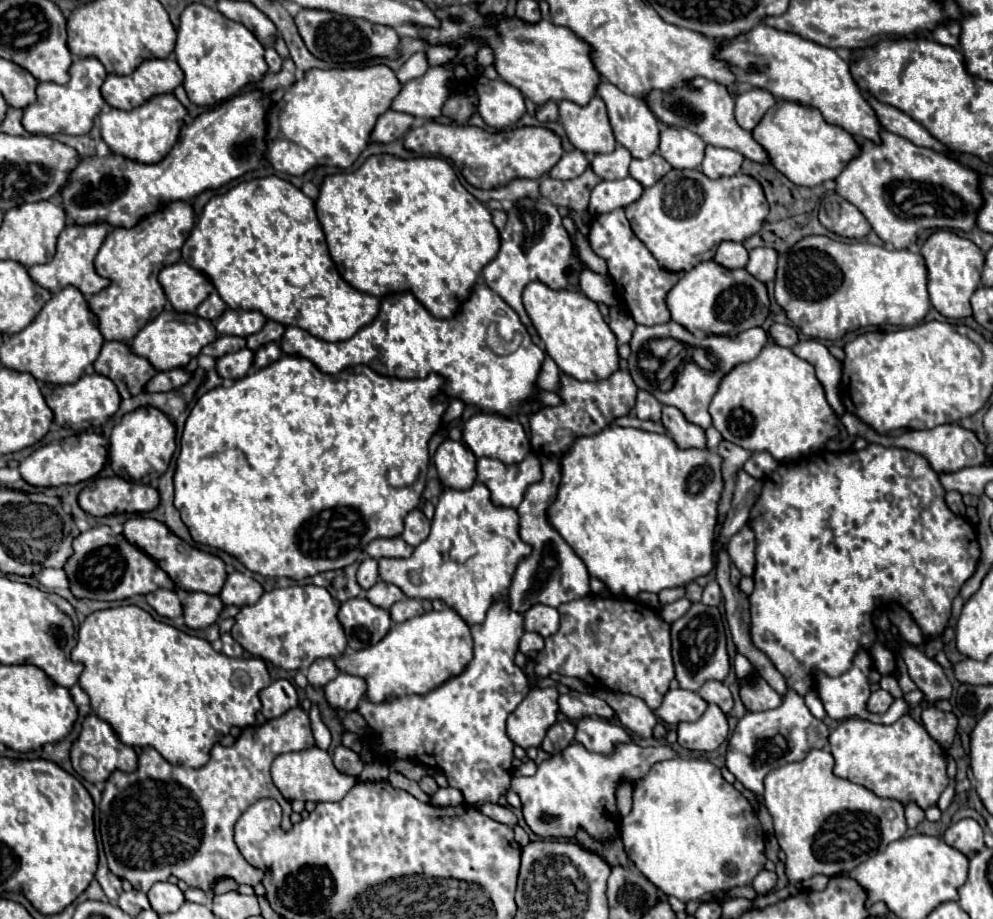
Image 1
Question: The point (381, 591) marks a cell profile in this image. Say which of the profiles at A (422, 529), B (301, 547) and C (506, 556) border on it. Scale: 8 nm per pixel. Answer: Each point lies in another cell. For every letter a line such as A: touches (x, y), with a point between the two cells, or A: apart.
A: apart
B: apart
C: touches (395, 585)

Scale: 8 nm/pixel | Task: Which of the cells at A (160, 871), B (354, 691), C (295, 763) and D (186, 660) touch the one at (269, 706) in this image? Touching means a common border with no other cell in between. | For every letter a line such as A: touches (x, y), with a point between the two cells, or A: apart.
A: touches (283, 714)
B: apart
C: apart
D: touches (258, 694)

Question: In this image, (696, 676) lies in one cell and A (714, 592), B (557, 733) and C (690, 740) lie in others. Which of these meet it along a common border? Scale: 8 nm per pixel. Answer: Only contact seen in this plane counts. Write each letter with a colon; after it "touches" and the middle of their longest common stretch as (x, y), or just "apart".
A: touches (708, 605)
B: apart
C: apart

